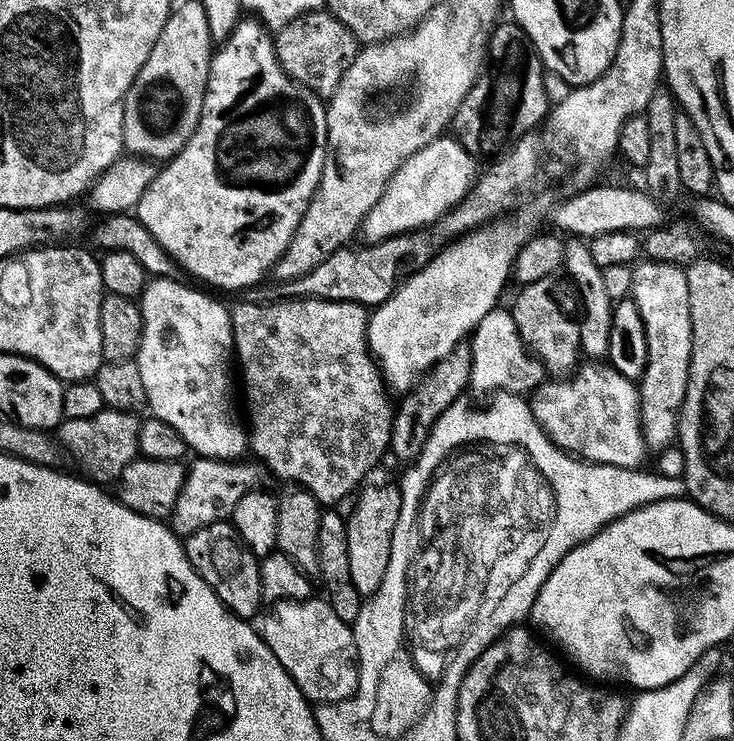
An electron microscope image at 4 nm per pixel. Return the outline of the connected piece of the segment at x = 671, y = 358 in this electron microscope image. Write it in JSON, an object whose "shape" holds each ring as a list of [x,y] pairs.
{"shape":[[[653,260],[637,263],[632,269],[630,298],[638,306],[638,314],[642,314],[648,347],[646,370],[638,381],[640,429],[649,449],[663,450],[677,439],[680,407],[686,398],[690,374],[692,328],[690,291],[685,269],[679,264]]]}

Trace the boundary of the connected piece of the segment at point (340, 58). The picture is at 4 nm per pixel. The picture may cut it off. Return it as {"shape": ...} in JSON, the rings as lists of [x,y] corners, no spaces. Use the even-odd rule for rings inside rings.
{"shape":[[[327,10],[307,12],[294,18],[274,32],[274,43],[276,57],[285,74],[321,98],[331,98],[334,90],[338,90],[342,74],[346,74],[358,51],[356,35]]]}

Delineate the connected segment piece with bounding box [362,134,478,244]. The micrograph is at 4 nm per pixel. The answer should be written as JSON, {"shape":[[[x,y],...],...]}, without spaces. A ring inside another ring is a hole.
{"shape":[[[445,134],[422,150],[410,154],[388,180],[382,198],[364,216],[363,239],[377,244],[400,232],[411,232],[431,226],[445,216],[476,183],[477,161],[451,135]]]}

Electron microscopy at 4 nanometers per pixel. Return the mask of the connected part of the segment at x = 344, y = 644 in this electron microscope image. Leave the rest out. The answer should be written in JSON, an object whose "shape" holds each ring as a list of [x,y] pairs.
{"shape":[[[327,599],[282,600],[271,605],[264,625],[258,631],[266,646],[282,662],[286,674],[294,678],[308,701],[333,704],[350,698],[358,686],[360,670],[356,663],[356,643],[352,625],[342,622]]]}

